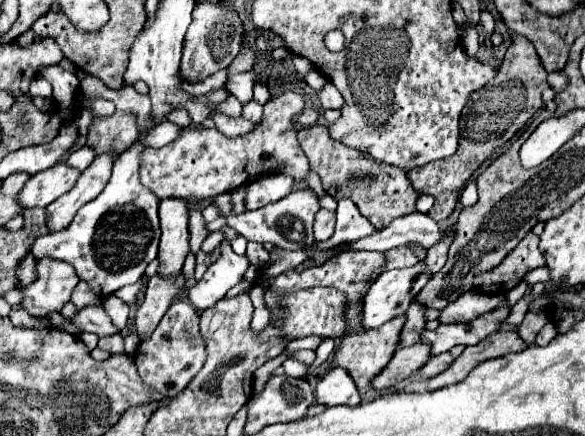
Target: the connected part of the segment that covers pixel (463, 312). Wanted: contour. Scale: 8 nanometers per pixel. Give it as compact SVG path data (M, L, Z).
M470 290L452 302L448 308L442 310L440 322L442 324L456 324L456 322L472 322L480 318L480 314L492 312L504 302L502 294L484 294L478 290Z

